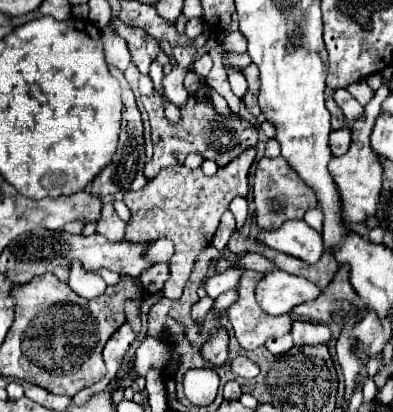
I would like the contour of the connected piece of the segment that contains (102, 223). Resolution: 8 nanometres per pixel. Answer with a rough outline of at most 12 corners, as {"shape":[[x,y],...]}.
{"shape":[[112,197],[102,199],[102,217],[98,233],[108,241],[124,237],[126,221],[122,221]]}

